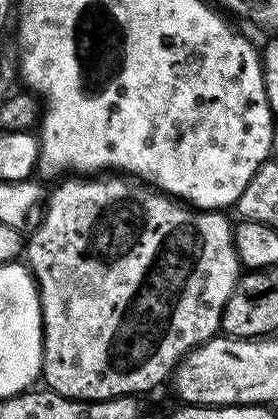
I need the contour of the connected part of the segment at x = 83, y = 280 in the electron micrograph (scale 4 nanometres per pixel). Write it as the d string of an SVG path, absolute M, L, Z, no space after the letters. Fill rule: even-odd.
M102 174L97 178L66 178L54 189L49 189L48 201L54 208L82 208L82 221L43 219L24 248L28 267L38 284L38 297L42 299L42 375L45 387L51 392L73 400L111 400L113 396L137 397L138 392L150 392L173 377L176 367L187 353L200 347L207 340L219 335L222 311L234 292L240 275L238 255L234 249L232 220L222 210L192 208L179 202L149 184L126 174Z

